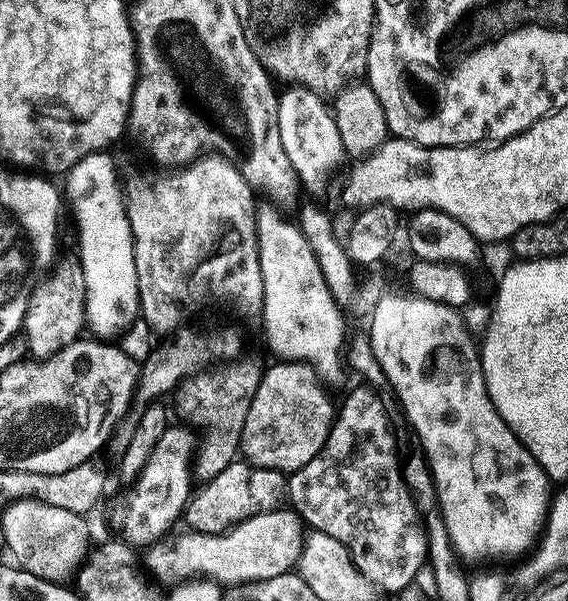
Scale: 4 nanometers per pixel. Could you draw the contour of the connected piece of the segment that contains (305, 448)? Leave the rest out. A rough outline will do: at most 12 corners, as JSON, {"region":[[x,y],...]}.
{"region":[[265,367],[241,429],[254,467],[292,473],[323,449],[335,403],[318,368]]}

